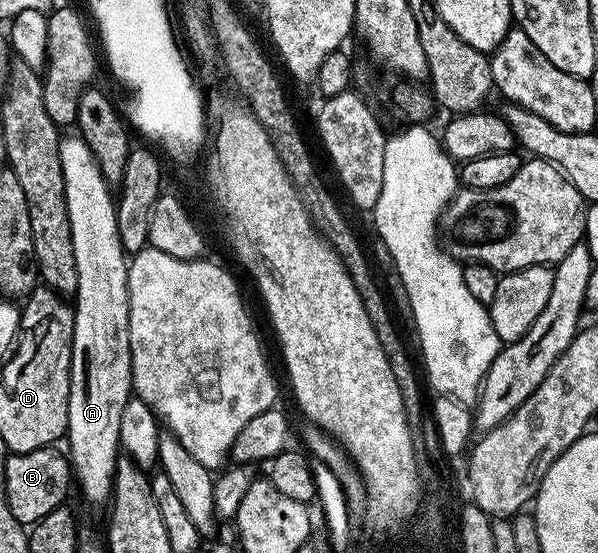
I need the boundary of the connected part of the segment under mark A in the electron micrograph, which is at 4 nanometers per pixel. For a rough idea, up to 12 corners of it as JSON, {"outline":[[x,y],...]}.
{"outline":[[78,135],[59,143],[77,263],[65,442],[111,500],[132,396],[116,198]]}

